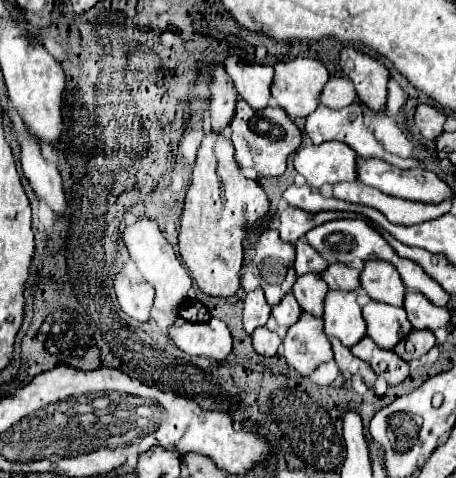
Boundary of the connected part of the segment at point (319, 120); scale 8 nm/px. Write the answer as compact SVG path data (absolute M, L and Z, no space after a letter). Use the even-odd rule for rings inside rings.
M318 105L318 109L316 109L314 113L310 113L308 119L306 119L306 133L308 133L308 137L312 139L312 143L316 143L316 145L318 145L318 143L324 143L324 141L342 141L342 143L350 145L350 147L352 147L358 155L362 155L362 157L380 157L380 159L388 161L390 165L396 165L396 167L400 167L402 170L418 167L418 161L416 161L414 157L400 157L400 155L388 153L388 151L382 147L382 143L374 143L374 135L372 135L372 131L368 131L366 125L362 123L360 111L362 111L362 109L360 109L358 105L350 105L350 107L338 109L338 111L328 109L328 107L324 107L324 105ZM350 111L354 111L354 113L358 115L356 121L348 121L348 113L350 113ZM366 137L368 137L368 139L366 139ZM366 141L370 141L370 143L366 143Z

